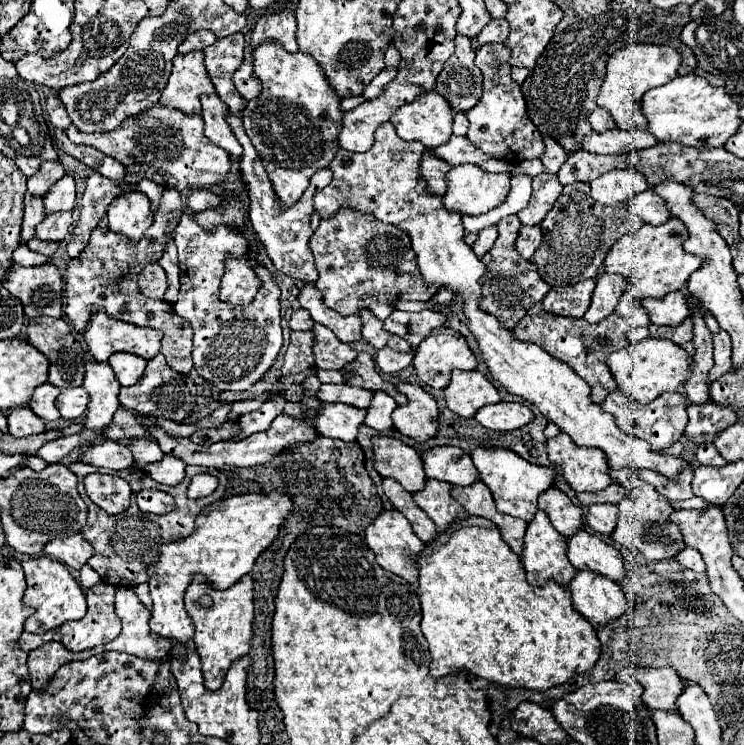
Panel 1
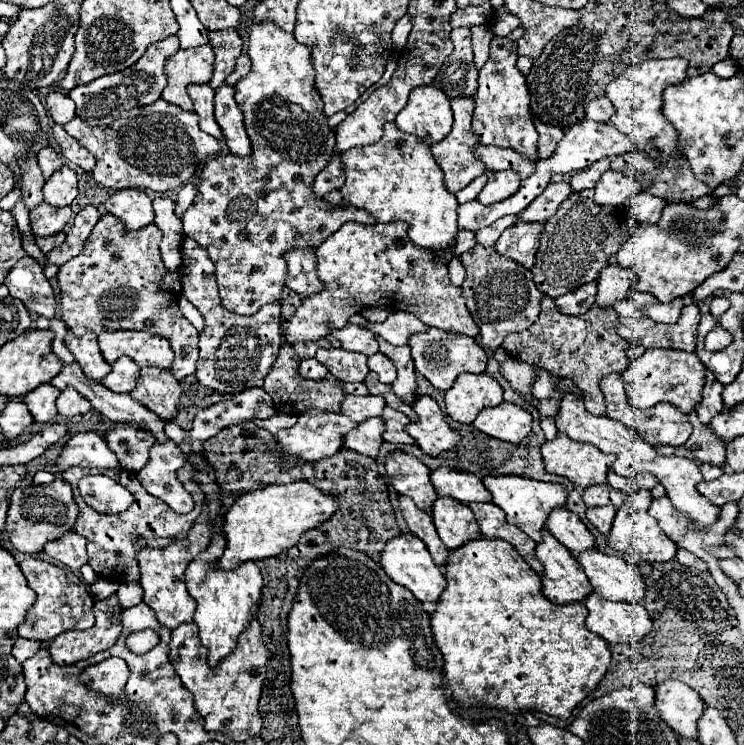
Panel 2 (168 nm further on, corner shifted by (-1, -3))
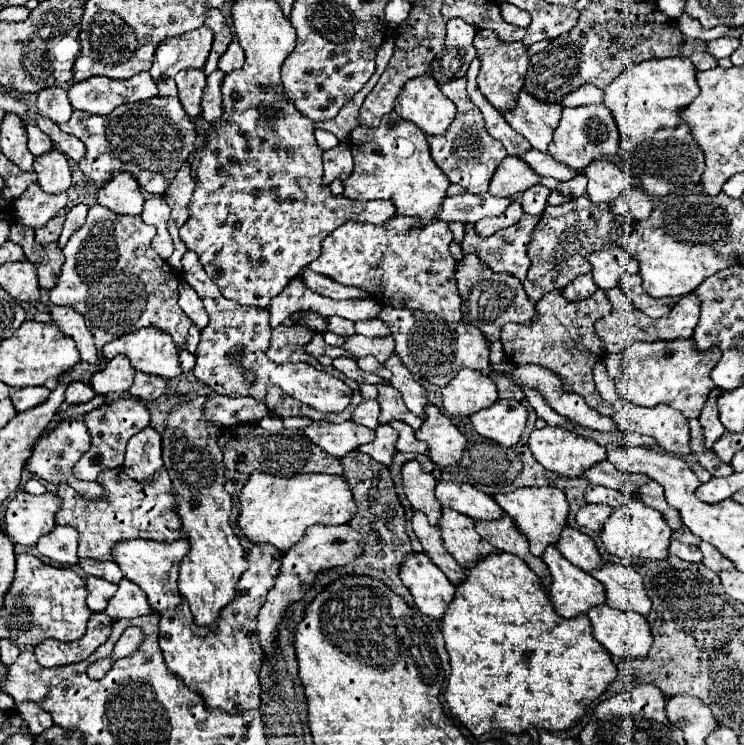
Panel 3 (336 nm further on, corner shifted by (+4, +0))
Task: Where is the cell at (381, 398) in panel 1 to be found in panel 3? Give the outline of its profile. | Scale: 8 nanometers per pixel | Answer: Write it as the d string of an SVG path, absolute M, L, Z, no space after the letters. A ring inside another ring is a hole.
M391 422L391 426L397 430L399 440L397 440L397 450L399 452L419 452L419 454L427 454L427 446L425 442L415 438L415 430L411 426L407 426L405 422Z

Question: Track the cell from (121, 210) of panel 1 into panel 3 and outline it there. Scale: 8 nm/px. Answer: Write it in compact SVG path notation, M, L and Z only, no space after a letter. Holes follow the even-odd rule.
M117 172L111 176L111 180L99 190L99 204L113 210L115 214L141 214L143 210L143 194L133 178L133 174Z

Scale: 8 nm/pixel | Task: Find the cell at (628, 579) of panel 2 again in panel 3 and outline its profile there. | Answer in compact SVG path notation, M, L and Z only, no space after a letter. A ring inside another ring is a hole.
M605 564L603 568L593 570L591 576L605 586L607 604L611 608L635 612L641 616L649 614L651 600L645 592L641 574L633 568L621 564Z

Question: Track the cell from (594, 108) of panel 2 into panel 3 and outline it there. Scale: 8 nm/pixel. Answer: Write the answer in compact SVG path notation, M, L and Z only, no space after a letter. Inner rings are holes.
M593 84L579 86L573 94L567 94L563 98L563 106L589 106L589 104L601 104L603 102L603 90L599 90Z

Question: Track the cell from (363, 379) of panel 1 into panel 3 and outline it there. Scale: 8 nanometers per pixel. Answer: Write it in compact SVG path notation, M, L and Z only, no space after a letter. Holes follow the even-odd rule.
M381 384L379 388L379 406L381 406L381 416L379 416L379 424L389 424L393 420L401 420L405 424L409 424L411 428L421 428L423 420L419 416L415 416L413 412L407 410L407 406L401 400L399 390L395 390L389 384Z

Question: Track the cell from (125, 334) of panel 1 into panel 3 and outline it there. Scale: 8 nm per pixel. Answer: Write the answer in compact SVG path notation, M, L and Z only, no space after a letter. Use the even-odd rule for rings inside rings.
M141 328L131 334L125 334L103 346L107 360L117 354L125 354L131 360L131 366L139 372L155 374L165 380L181 376L179 350L169 334L157 328Z

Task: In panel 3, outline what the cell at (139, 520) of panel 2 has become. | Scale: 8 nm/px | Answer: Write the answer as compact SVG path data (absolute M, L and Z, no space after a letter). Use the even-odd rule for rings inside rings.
M121 468L103 470L99 480L107 480L105 496L99 500L87 500L75 488L59 484L57 496L61 498L61 510L55 514L57 524L73 526L79 532L79 556L95 560L111 560L115 542L129 538L147 538L155 542L173 542L183 534L179 516L173 510L171 480L167 470L161 468L149 482L137 482L123 474ZM115 480L115 484L111 482Z

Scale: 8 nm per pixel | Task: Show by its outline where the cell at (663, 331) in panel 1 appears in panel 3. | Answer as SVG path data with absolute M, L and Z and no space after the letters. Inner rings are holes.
M689 294L683 296L673 310L669 312L669 316L665 318L649 318L647 314L643 314L641 310L631 310L631 312L611 312L603 318L599 318L595 322L595 334L601 338L605 352L613 354L613 352L621 352L625 346L629 346L635 340L643 340L643 342L655 342L655 340L677 340L677 338L691 338L693 330L699 322L699 310L701 302L697 300L697 296Z

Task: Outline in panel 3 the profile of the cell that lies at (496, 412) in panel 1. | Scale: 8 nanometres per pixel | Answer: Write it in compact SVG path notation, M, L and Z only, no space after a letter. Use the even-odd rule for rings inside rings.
M497 400L493 406L483 408L479 412L475 412L471 416L471 424L473 428L483 436L489 438L501 446L515 446L525 430L525 422L527 422L527 408L517 402L517 400Z

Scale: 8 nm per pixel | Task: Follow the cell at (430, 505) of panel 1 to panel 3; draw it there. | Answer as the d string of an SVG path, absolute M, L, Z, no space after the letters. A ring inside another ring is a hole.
M443 508L439 530L447 552L467 570L473 568L477 560L495 552L495 548L477 534L475 522L455 510Z

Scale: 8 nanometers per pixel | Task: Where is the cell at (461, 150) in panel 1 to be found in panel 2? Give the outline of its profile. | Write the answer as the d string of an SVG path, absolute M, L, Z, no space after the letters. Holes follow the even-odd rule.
M478 145L474 149L474 155L486 165L488 171L506 171L506 169L512 169L512 171L516 171L524 179L534 171L534 163L528 161L524 155L512 151L512 149Z

